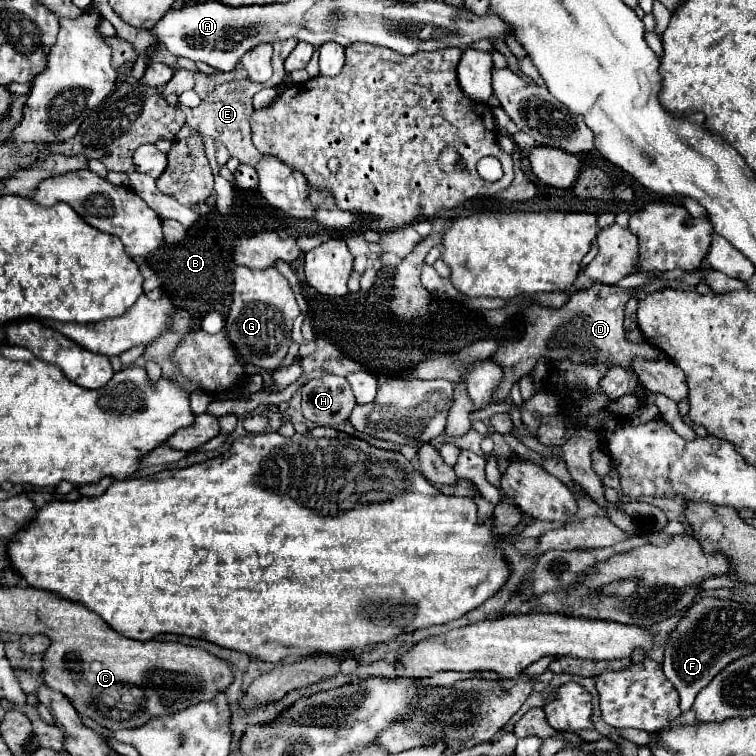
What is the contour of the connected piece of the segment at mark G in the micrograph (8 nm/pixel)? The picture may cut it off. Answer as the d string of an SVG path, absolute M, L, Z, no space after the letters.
M236 266L234 270L232 306L226 316L226 336L244 364L252 364L266 372L272 372L284 360L290 346L290 332L300 308L296 304L288 280L276 268L252 270Z

